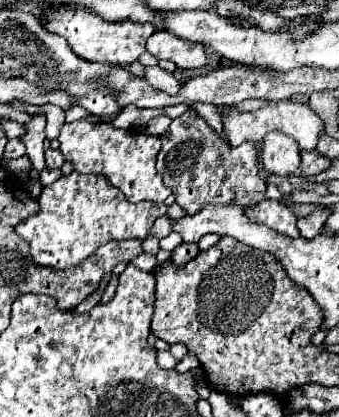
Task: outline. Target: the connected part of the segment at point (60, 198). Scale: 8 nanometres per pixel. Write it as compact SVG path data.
M76 170L72 174L68 174L68 176L60 176L54 184L44 186L42 194L38 198L38 204L40 204L40 210L36 214L28 216L24 222L20 222L16 226L16 232L30 242L32 260L38 266L60 268L60 270L70 268L70 266L78 266L98 246L106 244L108 240L126 240L126 238L140 238L140 240L144 240L148 236L154 220L164 216L166 210L168 210L166 204L156 204L156 202L132 204L104 176L100 176L100 174L78 174Z

